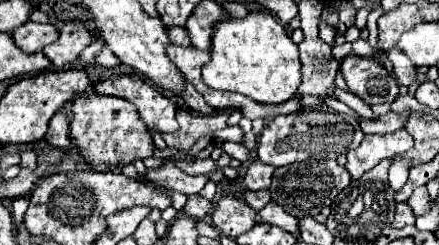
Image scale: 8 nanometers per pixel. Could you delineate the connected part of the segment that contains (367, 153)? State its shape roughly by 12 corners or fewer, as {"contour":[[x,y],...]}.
{"contour":[[405,129],[389,135],[365,135],[347,153],[351,181],[387,157],[413,147]]}

